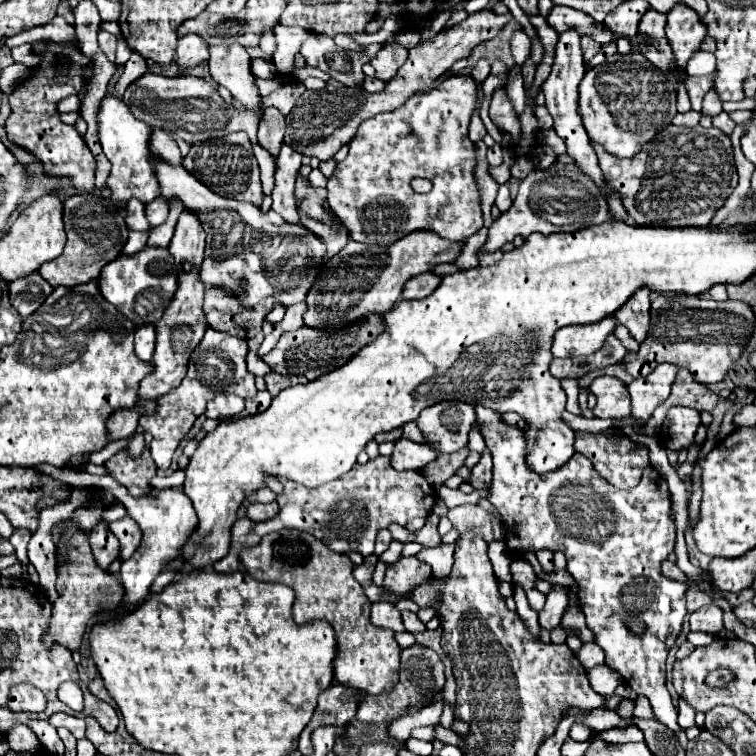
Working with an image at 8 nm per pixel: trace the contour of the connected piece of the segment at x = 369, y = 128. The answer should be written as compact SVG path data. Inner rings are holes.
M452 74L440 86L430 92L418 92L410 96L398 110L376 114L358 126L356 136L350 142L346 160L336 164L334 174L328 178L328 206L346 224L352 240L364 244L388 246L394 240L414 230L434 230L448 240L466 240L482 226L480 192L474 178L476 146L468 138L468 124L476 106L476 84L470 76ZM426 150L436 150L434 156L426 156ZM414 178L428 178L436 186L428 194L416 194L410 186Z

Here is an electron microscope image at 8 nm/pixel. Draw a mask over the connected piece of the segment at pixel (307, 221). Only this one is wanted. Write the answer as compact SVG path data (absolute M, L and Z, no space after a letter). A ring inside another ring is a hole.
M300 214L299 223L304 224L305 228L316 234L326 244L325 257L328 260L340 252L349 240L349 233L345 227L329 227L311 218L306 218L303 214Z

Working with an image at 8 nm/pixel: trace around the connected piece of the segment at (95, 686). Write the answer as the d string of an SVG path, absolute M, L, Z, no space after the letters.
M94 678L90 684L88 684L88 690L92 692L92 694L96 694L98 698L104 698L106 702L112 702L114 698L108 694L108 690L104 688L104 682L100 680L100 678Z

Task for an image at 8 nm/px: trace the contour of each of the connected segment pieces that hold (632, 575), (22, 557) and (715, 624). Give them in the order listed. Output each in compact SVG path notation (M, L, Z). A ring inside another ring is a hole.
M476 406L476 420L480 422L480 432L494 458L488 500L502 518L502 526L506 530L504 542L508 552L512 556L522 556L526 552L538 552L542 548L548 548L566 554L568 572L580 588L578 604L586 614L586 624L594 634L594 642L606 654L606 666L620 672L624 682L636 694L644 694L650 700L658 722L668 726L674 734L682 732L682 728L678 726L678 712L666 688L666 656L676 636L680 634L682 620L686 616L684 592L696 585L696 582L689 579L680 584L678 581L664 578L660 572L660 564L668 558L668 552L674 550L676 538L674 522L668 516L672 500L666 480L654 468L648 468L644 470L644 476L638 486L630 490L618 490L610 486L600 474L596 474L594 464L578 452L570 458L570 462L566 462L566 466L546 476L538 476L524 462L526 450L524 434L520 428L504 424L500 414L484 406ZM608 524L614 524L612 534L608 534ZM626 618L642 618L646 622L646 634L630 634L630 630L626 630Z
M18 528L9 538L10 543L15 548L15 554L22 564L22 578L28 578L27 564L29 563L27 556L27 545L32 537L32 533L27 529Z
M716 604L702 606L690 616L690 630L700 630L708 634L718 634L724 628L722 610Z

